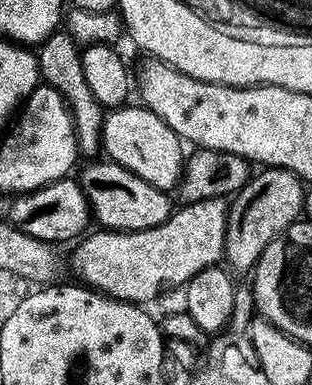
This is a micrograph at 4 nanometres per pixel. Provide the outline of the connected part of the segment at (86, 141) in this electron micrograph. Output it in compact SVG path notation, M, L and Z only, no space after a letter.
M58 29L39 47L37 56L39 61L40 78L53 89L59 90L69 104L69 110L73 117L73 126L76 131L78 152L87 159L95 159L100 156L103 146L101 143L101 131L104 125L104 106L100 105L87 84L86 75L83 73L80 46L74 38L63 29Z

